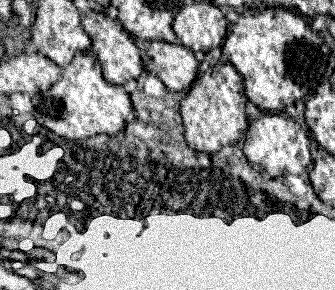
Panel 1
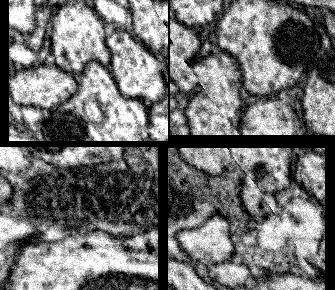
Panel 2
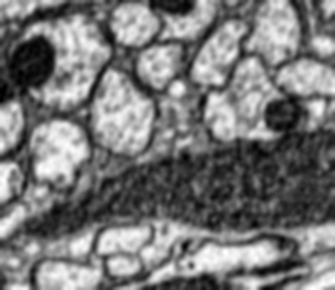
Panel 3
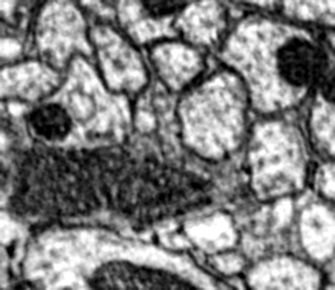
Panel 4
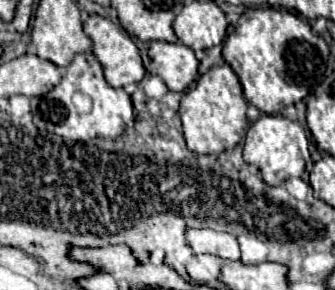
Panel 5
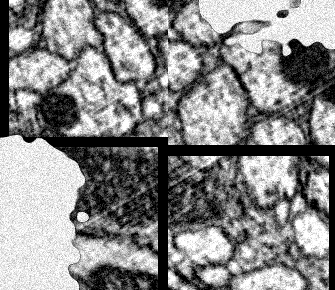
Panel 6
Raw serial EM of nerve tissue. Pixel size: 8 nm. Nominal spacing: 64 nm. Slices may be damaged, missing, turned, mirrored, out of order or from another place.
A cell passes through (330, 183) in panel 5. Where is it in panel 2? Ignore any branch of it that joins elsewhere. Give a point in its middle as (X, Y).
(318, 173)

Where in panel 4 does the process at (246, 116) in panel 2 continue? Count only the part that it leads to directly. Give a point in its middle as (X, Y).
(278, 157)

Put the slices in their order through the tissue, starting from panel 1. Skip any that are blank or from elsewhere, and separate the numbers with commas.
1, 5, 3, 6, 4, 2

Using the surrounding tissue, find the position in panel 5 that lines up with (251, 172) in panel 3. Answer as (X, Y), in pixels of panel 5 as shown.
(83, 172)

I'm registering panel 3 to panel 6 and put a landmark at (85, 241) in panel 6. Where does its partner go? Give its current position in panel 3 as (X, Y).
(239, 240)

